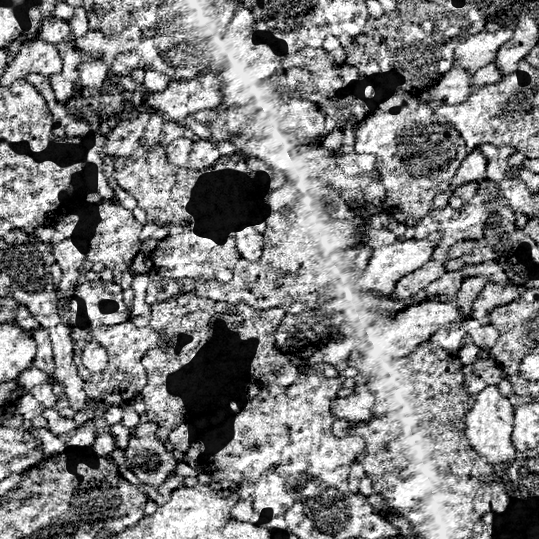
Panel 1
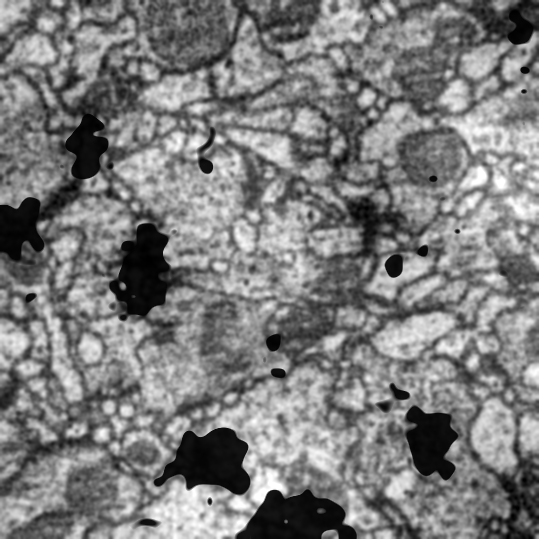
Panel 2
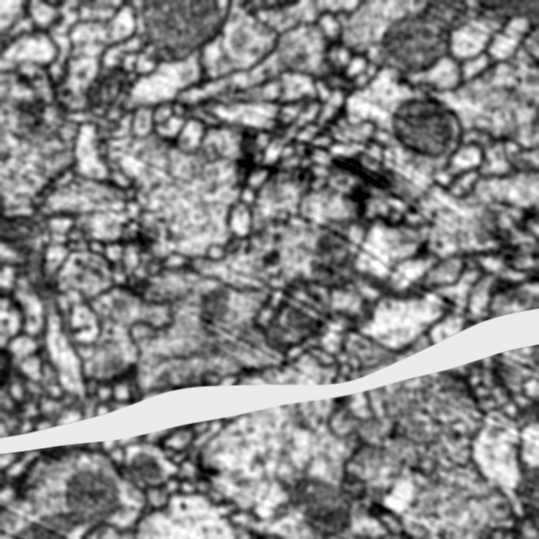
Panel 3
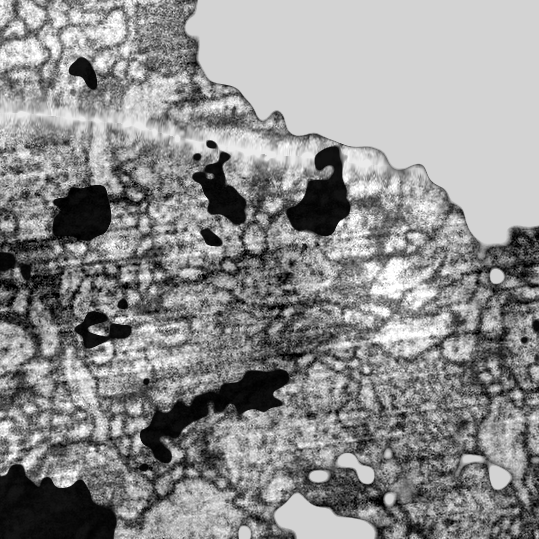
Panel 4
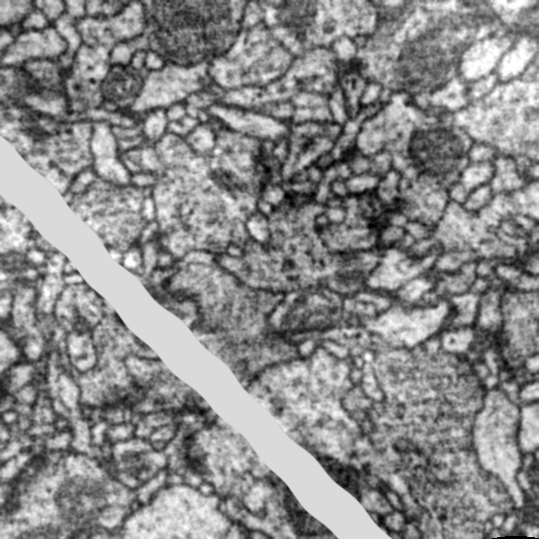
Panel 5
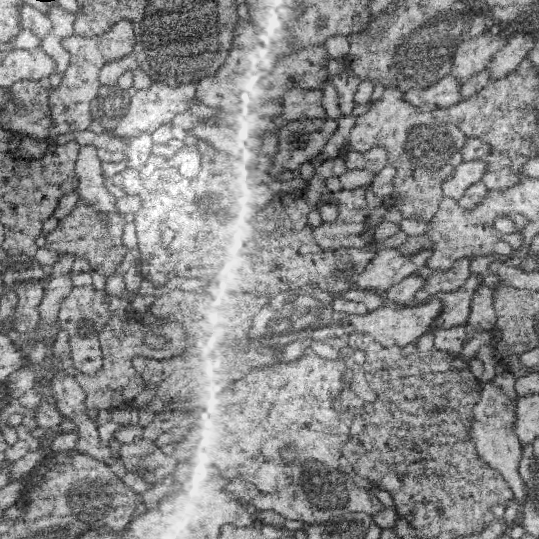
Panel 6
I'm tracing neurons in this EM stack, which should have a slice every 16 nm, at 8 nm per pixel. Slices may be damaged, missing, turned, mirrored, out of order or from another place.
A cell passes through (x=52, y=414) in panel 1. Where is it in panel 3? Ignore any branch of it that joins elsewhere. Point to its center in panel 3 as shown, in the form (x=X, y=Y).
(x=49, y=406)

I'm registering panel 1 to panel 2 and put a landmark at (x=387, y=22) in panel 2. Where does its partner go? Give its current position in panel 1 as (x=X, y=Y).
(x=383, y=14)

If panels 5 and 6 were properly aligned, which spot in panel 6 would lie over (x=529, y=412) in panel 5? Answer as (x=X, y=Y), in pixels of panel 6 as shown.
(x=527, y=405)

